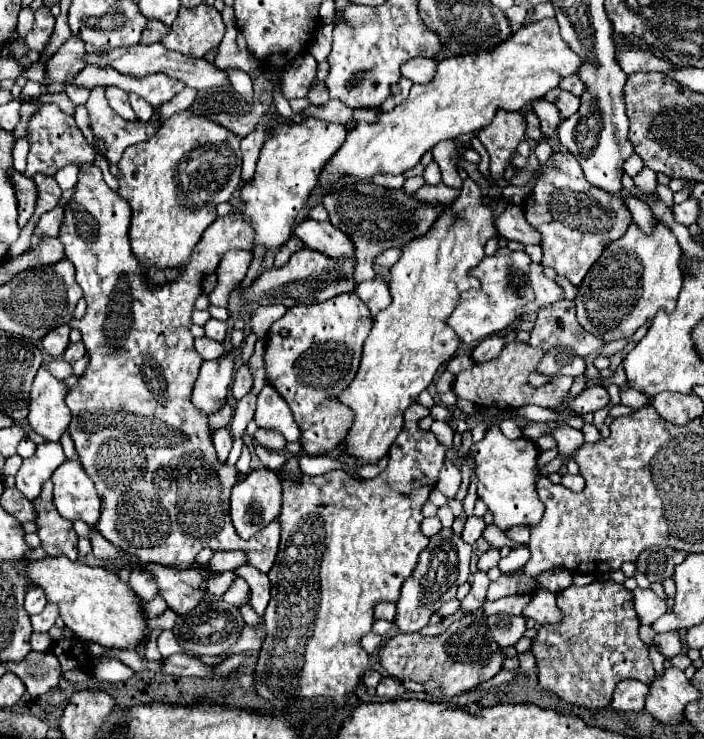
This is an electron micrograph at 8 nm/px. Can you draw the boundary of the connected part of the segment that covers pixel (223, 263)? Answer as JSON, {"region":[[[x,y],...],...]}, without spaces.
{"region":[[[231,249],[231,251],[227,251],[227,255],[223,255],[223,259],[219,261],[219,267],[215,271],[217,285],[208,296],[211,305],[228,308],[229,293],[245,277],[245,273],[251,265],[251,259],[253,259],[253,253],[245,251],[245,249]]]}

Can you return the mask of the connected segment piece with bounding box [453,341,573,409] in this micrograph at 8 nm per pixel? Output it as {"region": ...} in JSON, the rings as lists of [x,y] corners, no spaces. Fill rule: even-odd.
{"region":[[[519,341],[505,343],[503,351],[495,359],[483,361],[483,363],[473,363],[473,367],[469,367],[467,371],[461,371],[455,377],[453,393],[459,399],[467,399],[467,401],[471,401],[475,405],[483,405],[483,407],[517,409],[523,405],[539,405],[539,407],[553,409],[569,393],[573,379],[571,377],[553,377],[553,383],[551,385],[547,383],[547,387],[531,387],[529,375],[533,373],[535,365],[541,361],[541,357],[543,357],[543,351],[539,351],[537,347],[531,347],[529,343],[519,343]]]}

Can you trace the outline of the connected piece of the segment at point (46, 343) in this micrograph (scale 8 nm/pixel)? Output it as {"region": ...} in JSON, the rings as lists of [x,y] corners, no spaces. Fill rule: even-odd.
{"region":[[[63,325],[63,327],[57,327],[55,331],[49,331],[41,343],[43,343],[43,349],[51,355],[51,357],[61,357],[63,351],[67,349],[69,345],[69,325]]]}

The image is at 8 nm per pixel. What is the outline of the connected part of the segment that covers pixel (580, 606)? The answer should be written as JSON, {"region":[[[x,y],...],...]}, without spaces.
{"region":[[[595,581],[591,585],[571,585],[557,593],[557,605],[565,613],[563,621],[543,625],[533,639],[533,653],[543,689],[567,703],[587,709],[601,709],[611,703],[619,681],[637,679],[651,683],[655,677],[649,647],[639,639],[639,617],[633,609],[633,593],[615,581]]]}

